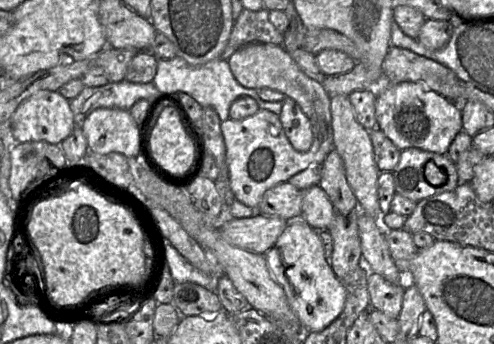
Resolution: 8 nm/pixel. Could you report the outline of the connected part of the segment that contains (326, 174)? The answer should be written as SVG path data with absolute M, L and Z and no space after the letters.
M335 149L322 163L319 185L337 213L348 215L358 209L358 201L346 179L342 158Z

